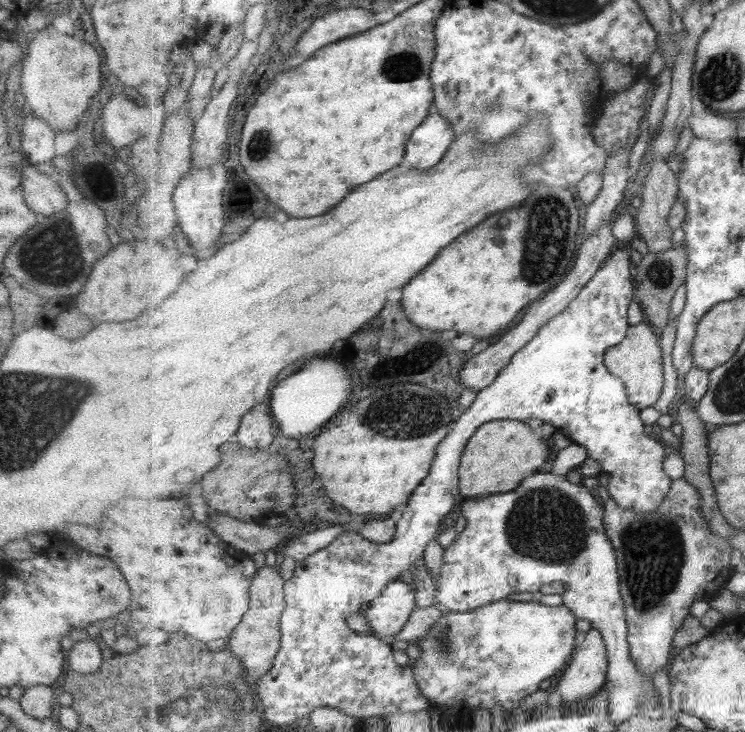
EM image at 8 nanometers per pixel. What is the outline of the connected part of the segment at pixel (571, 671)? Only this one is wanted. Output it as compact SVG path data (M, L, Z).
M592 629L584 635L585 639L576 647L572 661L566 667L555 689L555 699L564 706L571 706L575 701L586 701L589 697L594 697L608 680L609 655L602 632Z

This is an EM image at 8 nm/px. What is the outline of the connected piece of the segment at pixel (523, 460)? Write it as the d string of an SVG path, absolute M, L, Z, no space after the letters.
M498 420L482 424L473 438L467 443L463 462L460 466L460 494L467 499L475 499L477 496L491 496L493 494L503 494L515 490L527 476L533 472L538 472L540 466L547 462L549 456L549 446L545 440L539 440L535 436L536 431L527 425L527 422L514 420Z

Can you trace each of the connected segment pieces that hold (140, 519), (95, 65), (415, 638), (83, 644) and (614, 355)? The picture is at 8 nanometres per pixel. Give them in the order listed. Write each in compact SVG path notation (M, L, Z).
M123 498L103 512L97 527L79 524L67 525L63 530L67 538L87 553L111 560L123 574L130 590L129 622L125 626L129 634L136 635L142 629L158 629L167 634L182 632L202 643L223 639L228 641L235 628L250 609L250 588L257 575L257 566L248 552L240 551L224 542L205 524L193 518L185 500L137 500Z
M52 25L45 26L32 35L27 44L27 54L21 63L21 91L24 100L37 117L42 118L55 132L61 129L72 130L76 118L88 106L92 106L101 88L99 54L87 42L74 40L67 34L60 34Z
M435 606L429 608L418 608L411 615L410 621L404 626L403 632L390 638L388 642L403 641L410 644L419 644L433 626L441 620L444 613Z
M94 638L79 640L67 650L67 666L79 674L96 671L101 664L102 644Z
M639 322L637 325L631 325L622 343L611 347L603 358L611 374L623 379L628 388L630 402L642 412L648 411L651 406L657 404L665 386L663 354L661 354L659 338L659 332L649 323Z

